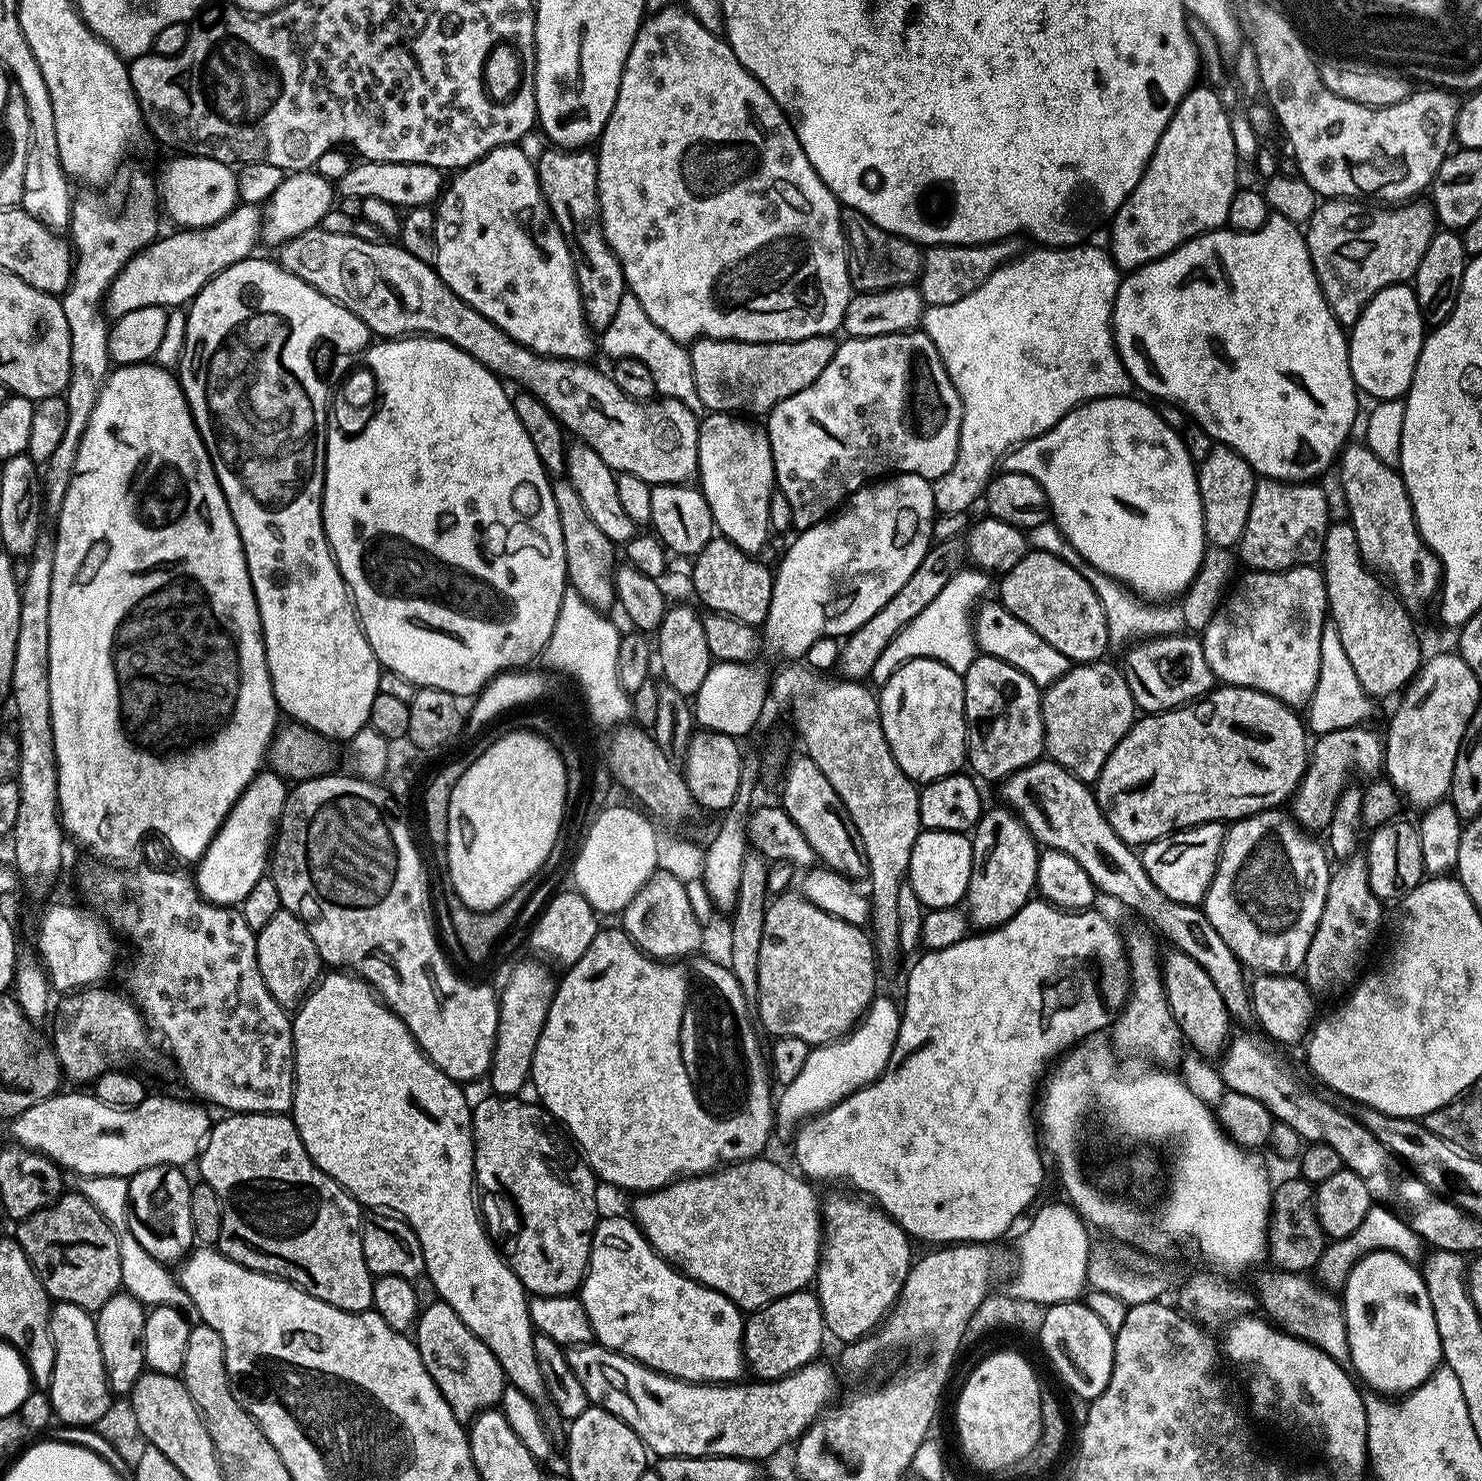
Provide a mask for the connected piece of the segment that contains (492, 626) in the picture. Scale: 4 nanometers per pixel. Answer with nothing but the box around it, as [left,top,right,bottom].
[324,336,568,698]

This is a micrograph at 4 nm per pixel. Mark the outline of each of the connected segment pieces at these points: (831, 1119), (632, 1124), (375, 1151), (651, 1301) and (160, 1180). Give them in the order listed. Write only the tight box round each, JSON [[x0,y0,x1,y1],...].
[[792,898,1130,1246],[530,927,774,1194],[290,970,562,1433],[578,1216,746,1384],[128,1166,194,1266]]

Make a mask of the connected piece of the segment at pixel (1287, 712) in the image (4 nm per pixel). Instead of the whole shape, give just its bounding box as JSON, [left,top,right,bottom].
[1094,686,1310,846]

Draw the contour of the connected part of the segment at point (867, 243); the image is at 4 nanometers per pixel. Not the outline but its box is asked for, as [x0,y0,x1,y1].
[843,211,923,292]

